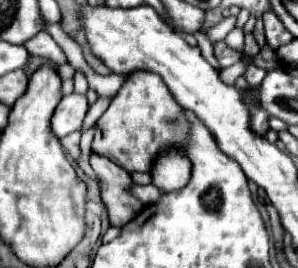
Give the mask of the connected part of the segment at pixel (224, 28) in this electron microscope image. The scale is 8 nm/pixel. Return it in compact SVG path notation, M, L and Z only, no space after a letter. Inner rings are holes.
M228 16L212 29L202 31L212 42L224 40L228 33L235 27L237 18Z

